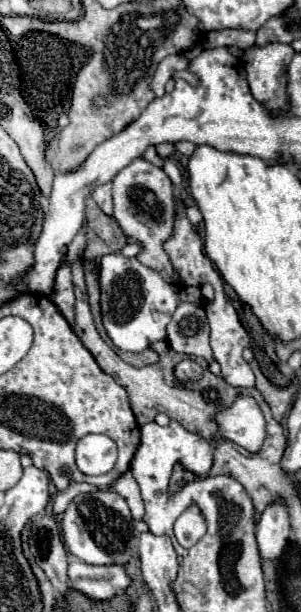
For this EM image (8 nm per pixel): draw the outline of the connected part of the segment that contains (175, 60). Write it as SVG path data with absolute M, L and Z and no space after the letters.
M169 55L165 57L159 67L157 67L157 73L153 75L153 81L151 81L151 89L157 97L163 97L165 95L165 83L171 79L173 71L177 69L187 69L187 59L181 57L181 55Z

